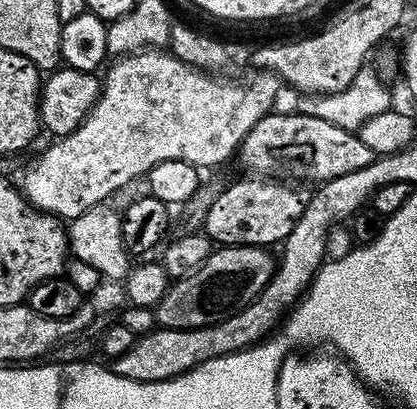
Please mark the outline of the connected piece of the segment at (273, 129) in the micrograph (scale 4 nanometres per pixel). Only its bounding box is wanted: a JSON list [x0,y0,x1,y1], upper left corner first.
[238,113,373,185]

